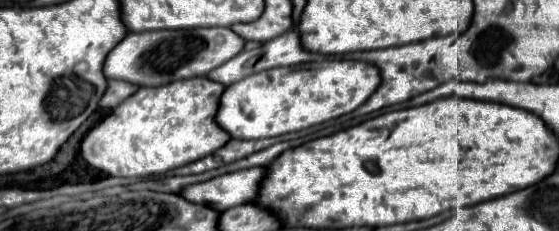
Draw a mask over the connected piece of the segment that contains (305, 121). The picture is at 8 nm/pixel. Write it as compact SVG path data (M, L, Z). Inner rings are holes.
M327 59L261 71L229 85L221 97L217 123L233 139L263 139L295 133L361 107L379 87L379 69L365 61Z

